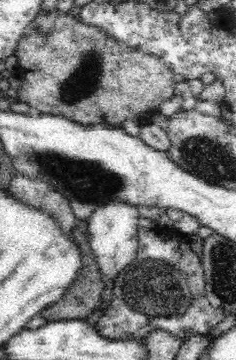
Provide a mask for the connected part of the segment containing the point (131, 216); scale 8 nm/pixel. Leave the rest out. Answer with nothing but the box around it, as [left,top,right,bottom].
[88,199,140,282]

